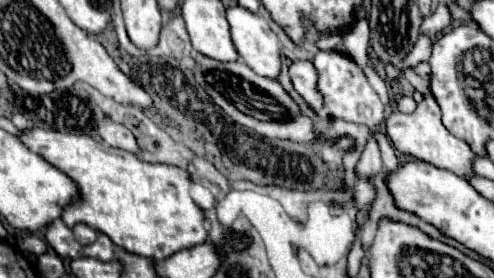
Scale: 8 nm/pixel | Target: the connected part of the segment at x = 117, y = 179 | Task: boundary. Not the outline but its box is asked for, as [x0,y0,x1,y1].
[22,127,208,259]

